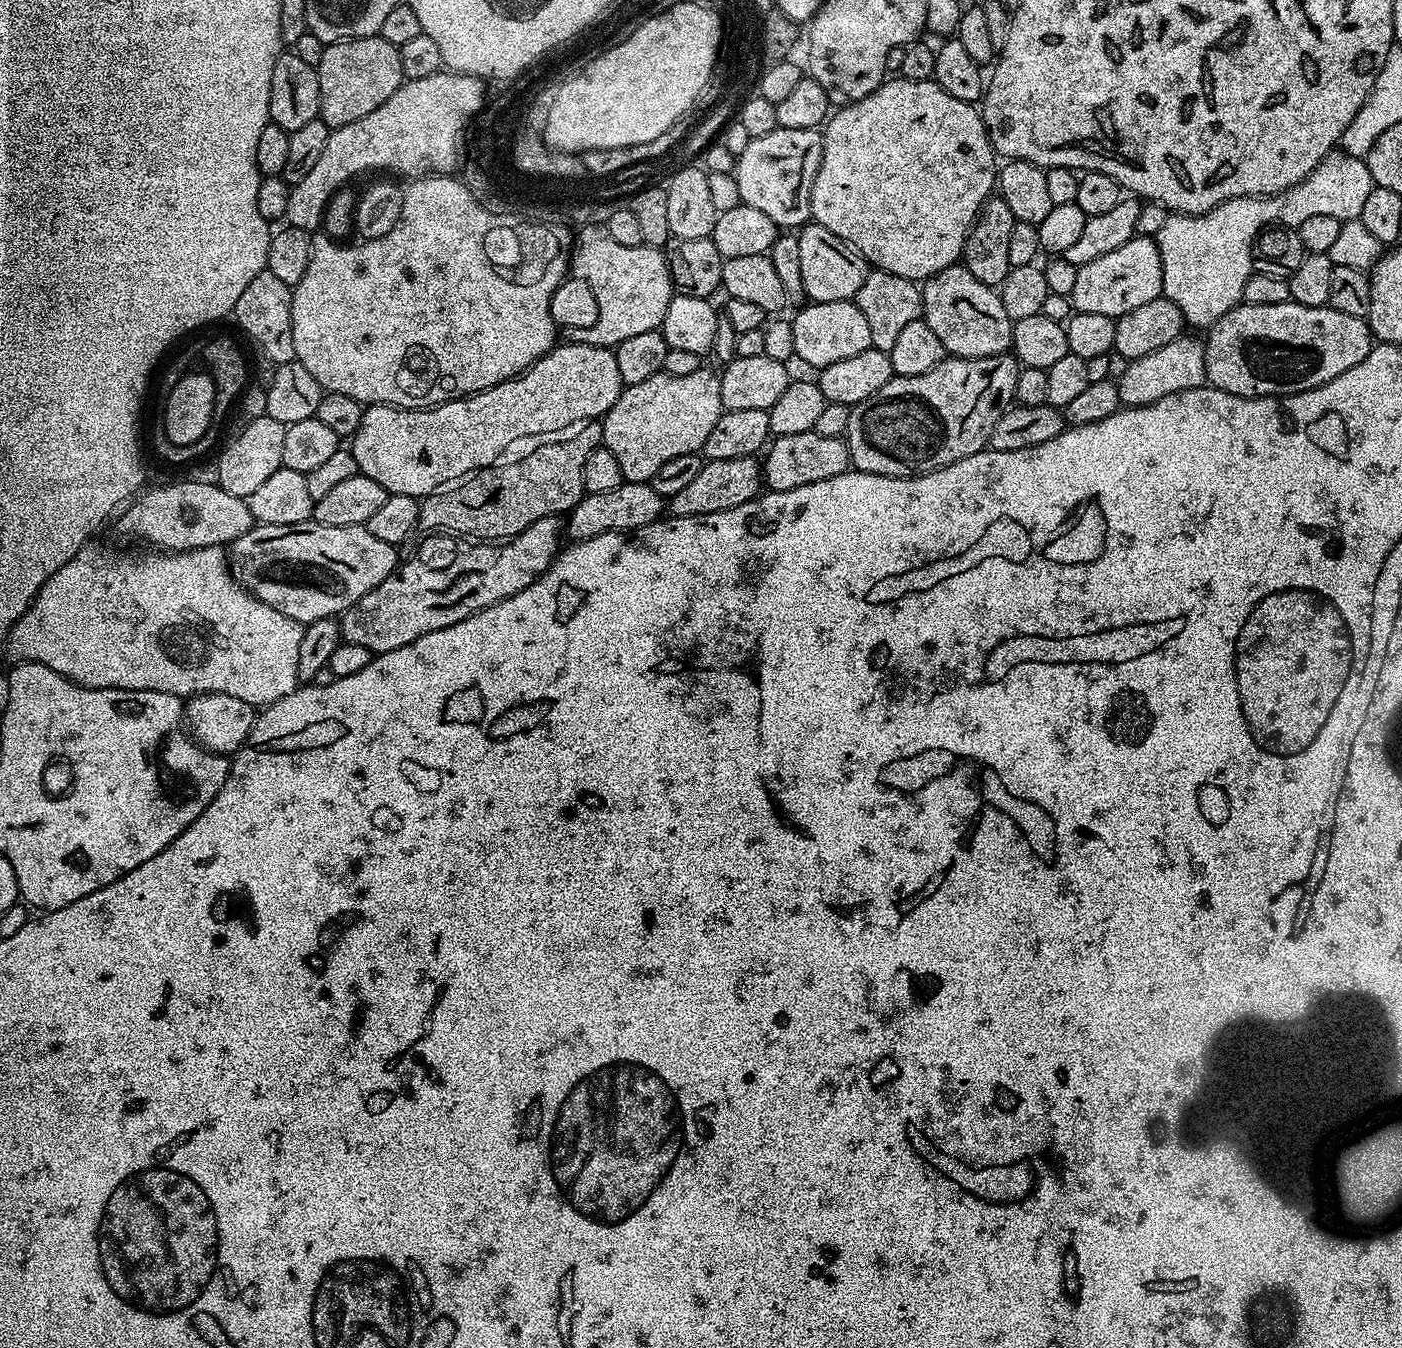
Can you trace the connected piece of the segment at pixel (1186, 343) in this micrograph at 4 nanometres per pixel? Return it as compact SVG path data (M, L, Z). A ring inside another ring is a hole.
M1182 334L1174 342L1166 342L1159 350L1142 354L1142 358L1129 360L1123 365L1124 373L1118 376L1116 389L1120 395L1121 405L1129 408L1141 408L1166 394L1178 394L1182 390L1203 388L1206 384L1206 358L1204 357L1204 340Z

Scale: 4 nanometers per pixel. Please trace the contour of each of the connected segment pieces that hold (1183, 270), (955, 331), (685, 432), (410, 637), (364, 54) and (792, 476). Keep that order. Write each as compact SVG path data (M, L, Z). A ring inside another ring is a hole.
M1333 150L1326 159L1318 162L1318 166L1305 180L1285 192L1276 193L1275 196L1239 196L1197 216L1169 214L1154 237L1162 260L1163 299L1174 302L1174 306L1178 306L1191 327L1193 324L1201 330L1207 329L1218 318L1222 318L1222 314L1241 303L1242 286L1246 286L1254 271L1252 245L1265 228L1281 224L1294 230L1299 224L1306 222L1306 218L1317 214L1327 214L1329 218L1338 218L1341 222L1359 220L1362 205L1366 203L1372 187L1374 183L1364 158L1351 156L1343 150Z
M955 264L942 270L938 275L923 281L923 320L930 326L930 330L937 335L938 340L947 355L956 357L990 357L1003 355L1012 342L1013 321L1006 314L1006 308L999 293L982 283L963 264Z
M701 366L692 374L676 377L661 370L621 392L618 402L602 417L602 444L618 460L625 481L646 484L670 458L699 453L723 412L722 386L715 371Z
M428 534L423 538L425 540L421 542L420 549L405 564L403 561L396 571L391 572L378 586L374 586L374 590L370 590L370 594L358 598L358 602L354 602L354 606L350 606L342 613L339 617L339 622L343 642L364 646L373 654L398 650L398 646L406 646L410 642L414 642L414 638L422 638L422 634L430 634L434 630L442 630L446 626L454 626L454 622L462 622L467 616L473 616L475 612L481 612L484 608L494 606L498 602L502 602L512 596L508 586L500 584L500 542L473 542L471 539L451 534Z
M379 34L327 45L322 62L315 69L320 83L319 119L329 129L366 118L370 110L378 110L378 106L382 106L382 102L386 102L386 98L390 98L390 94L394 94L394 90L405 81L400 49L383 40Z
M814 430L775 437L767 452L766 458L762 460L762 480L765 487L773 492L797 489L810 482L837 477L850 468L847 439L820 435Z

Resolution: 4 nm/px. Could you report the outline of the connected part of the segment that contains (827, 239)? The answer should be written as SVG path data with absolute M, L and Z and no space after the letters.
M809 222L799 229L798 254L802 265L802 286L809 301L822 302L855 301L862 282L866 282L870 265L862 254L858 254L838 234L830 234L826 226Z

